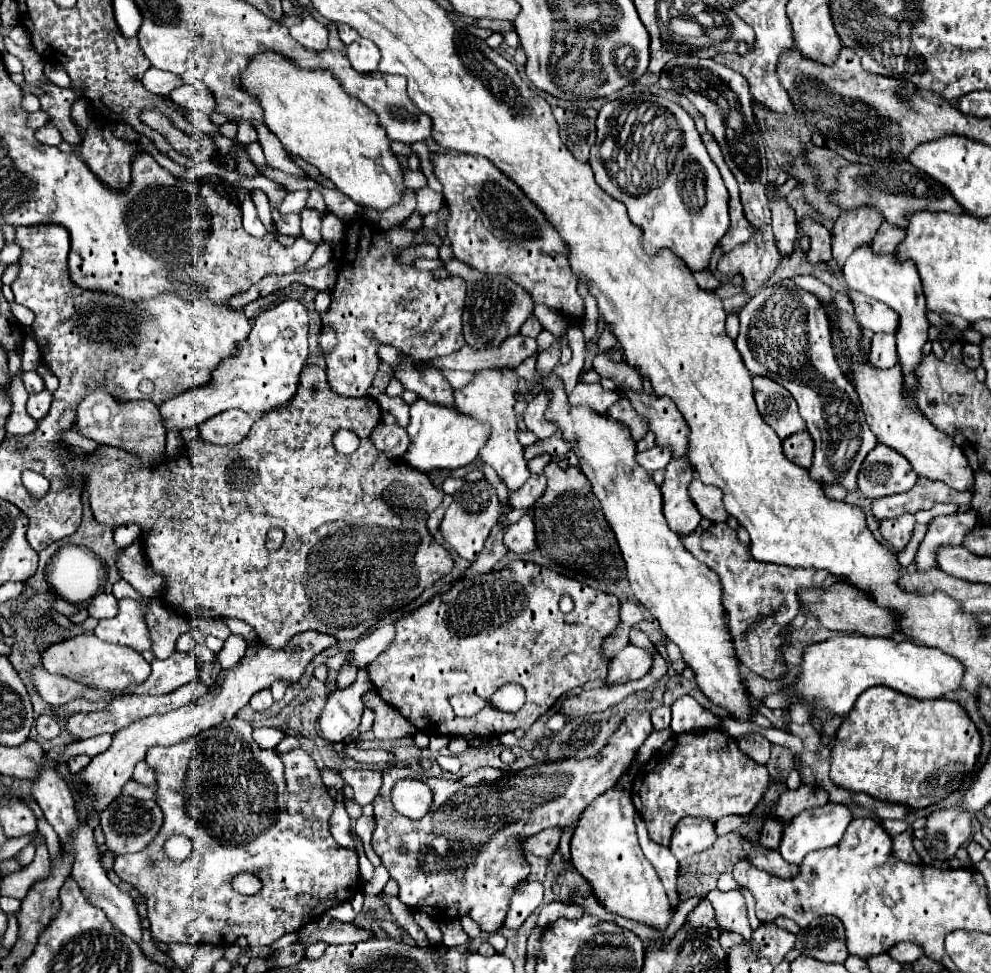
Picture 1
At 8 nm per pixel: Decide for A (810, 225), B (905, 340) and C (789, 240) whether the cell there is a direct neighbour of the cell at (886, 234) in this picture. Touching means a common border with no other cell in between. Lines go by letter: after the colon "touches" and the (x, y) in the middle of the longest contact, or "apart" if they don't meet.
A: apart
B: touches (877, 252)
C: apart

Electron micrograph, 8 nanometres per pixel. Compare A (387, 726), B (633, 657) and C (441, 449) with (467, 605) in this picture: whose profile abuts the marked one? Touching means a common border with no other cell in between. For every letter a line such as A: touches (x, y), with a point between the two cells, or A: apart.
A: touches (394, 708)
B: touches (606, 671)
C: apart

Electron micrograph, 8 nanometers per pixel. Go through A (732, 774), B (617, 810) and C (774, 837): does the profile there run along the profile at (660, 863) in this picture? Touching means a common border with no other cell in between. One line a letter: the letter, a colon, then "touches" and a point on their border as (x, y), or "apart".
A: touches (649, 834)
B: touches (651, 864)
C: apart

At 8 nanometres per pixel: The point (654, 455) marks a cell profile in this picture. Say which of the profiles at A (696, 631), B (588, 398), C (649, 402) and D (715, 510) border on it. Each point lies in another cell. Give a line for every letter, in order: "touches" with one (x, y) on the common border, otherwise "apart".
A: touches (640, 464)
B: apart
C: touches (666, 446)
D: apart

